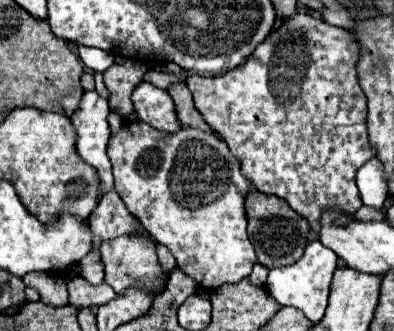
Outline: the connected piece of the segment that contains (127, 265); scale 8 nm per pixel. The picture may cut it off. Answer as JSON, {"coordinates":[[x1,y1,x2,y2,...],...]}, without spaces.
{"coordinates":[[121,236,113,240,105,240,105,244,101,244,101,256,105,264,105,282,117,294,125,294,125,290,133,286,141,286,145,292,153,292,153,294,165,290,165,272,157,260,155,242,151,238]]}

